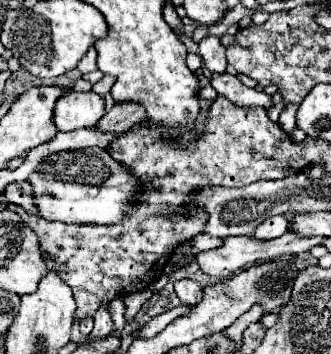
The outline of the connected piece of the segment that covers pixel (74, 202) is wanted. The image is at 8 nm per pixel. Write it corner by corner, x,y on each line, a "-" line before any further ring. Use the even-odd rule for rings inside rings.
87,147
81,151
65,151
55,155
55,159
41,163
41,167
27,181
33,187
35,205
41,217
63,223
121,223
127,211
139,205
139,195
147,191
147,185
133,171
115,161
101,147

